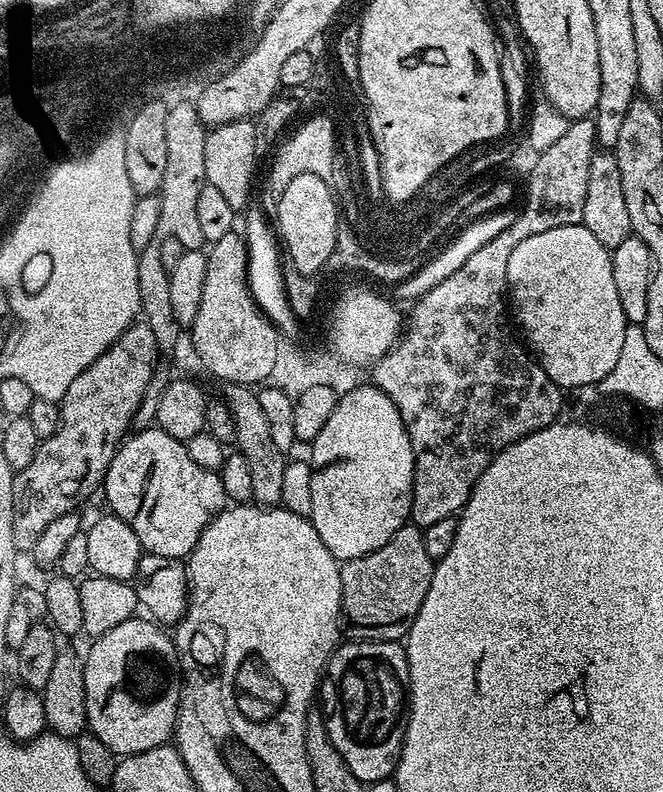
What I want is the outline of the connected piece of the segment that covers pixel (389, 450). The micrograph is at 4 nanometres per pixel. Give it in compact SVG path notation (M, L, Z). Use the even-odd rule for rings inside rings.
M364 382L341 395L334 406L334 414L330 414L326 426L318 430L318 438L311 440L310 448L310 463L314 469L310 478L310 519L314 530L318 530L318 538L326 542L326 550L330 550L337 561L353 560L378 550L378 546L386 546L396 531L409 523L416 459L402 414L383 388Z

